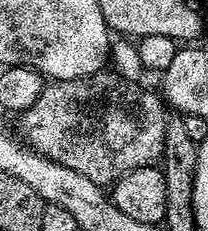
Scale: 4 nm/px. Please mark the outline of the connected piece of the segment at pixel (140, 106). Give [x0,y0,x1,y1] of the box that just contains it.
[20,70,168,186]

